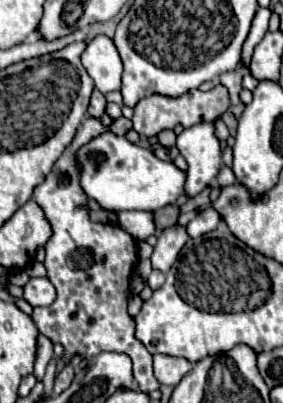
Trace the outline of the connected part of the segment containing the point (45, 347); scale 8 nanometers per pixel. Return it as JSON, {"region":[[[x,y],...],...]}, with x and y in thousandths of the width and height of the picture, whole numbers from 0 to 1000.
{"region":[[[138,826],[138,836],[131,836],[131,881],[124,881],[124,921],[117,921],[131,945],[152,940],[159,911],[166,911],[180,886],[187,886],[187,851],[159,831]]]}

